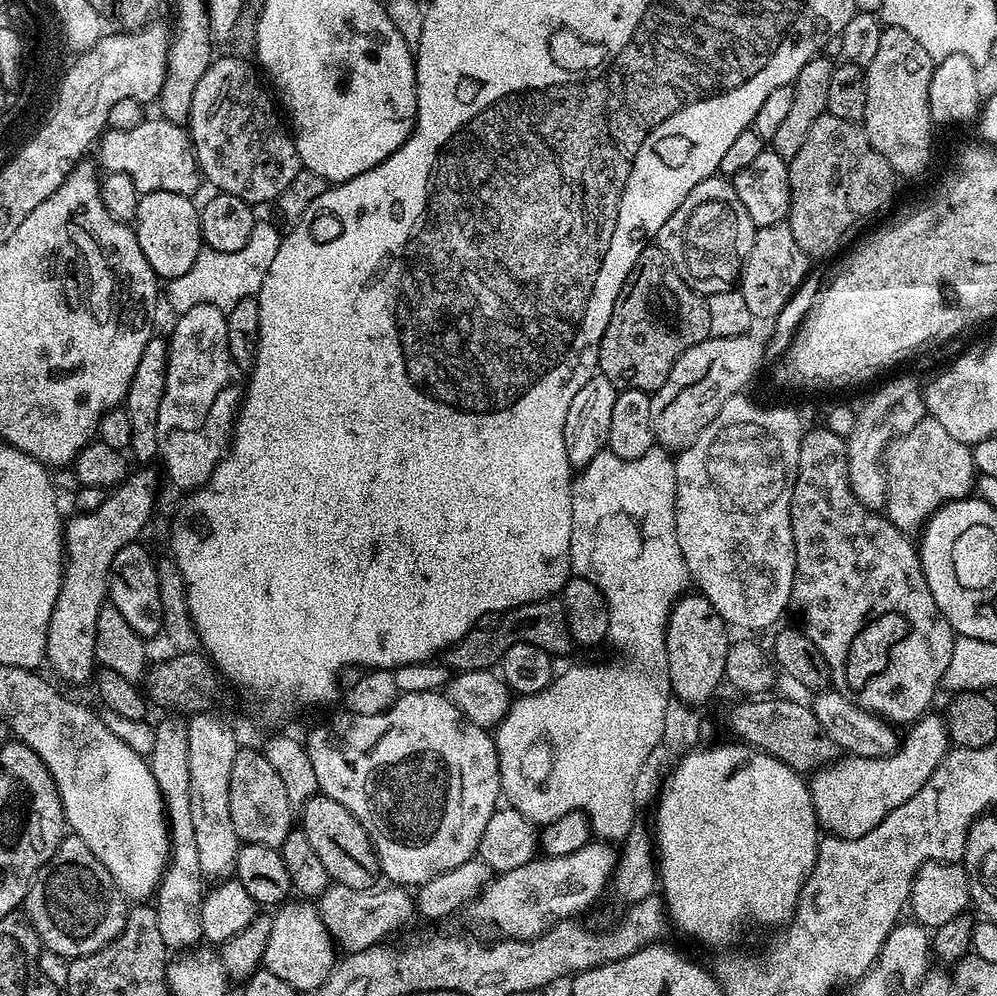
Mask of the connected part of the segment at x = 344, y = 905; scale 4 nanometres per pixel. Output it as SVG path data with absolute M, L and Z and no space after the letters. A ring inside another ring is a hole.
M332 882L329 883L326 891L318 897L318 907L320 909L322 922L326 926L326 930L331 934L333 941L335 941L345 953L361 952L367 948L375 948L383 945L385 941L387 941L384 939L386 939L391 932L398 931L411 916L414 916L414 896L407 887L384 887L388 888L382 889L383 887L381 887L379 890L363 892L362 890L354 890L350 886L342 886L341 884Z

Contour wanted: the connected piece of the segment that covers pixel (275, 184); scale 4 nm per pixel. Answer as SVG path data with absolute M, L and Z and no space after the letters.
M236 56L213 59L194 90L186 131L203 179L209 180L216 192L234 194L234 198L259 206L267 200L279 201L282 190L290 186L302 165L293 133L284 129L285 121L273 97L249 64Z

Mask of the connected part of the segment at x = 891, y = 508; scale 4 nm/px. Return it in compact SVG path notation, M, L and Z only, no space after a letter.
M931 418L918 422L918 426L914 426L914 430L896 437L888 445L884 452L884 473L888 479L888 498L886 501L888 521L899 532L905 534L919 533L928 523L928 519L944 504L949 504L952 500L971 497L978 477L978 471L972 457L972 448L950 438L946 426L942 426L942 422Z

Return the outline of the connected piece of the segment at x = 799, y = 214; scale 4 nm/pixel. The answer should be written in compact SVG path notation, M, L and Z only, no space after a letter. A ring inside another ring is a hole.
M827 114L810 126L798 154L788 161L788 177L790 206L786 222L794 242L810 258L843 253L891 202L898 183L890 162L870 146L859 123Z

